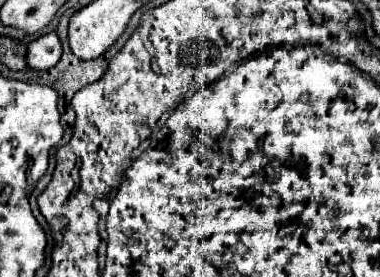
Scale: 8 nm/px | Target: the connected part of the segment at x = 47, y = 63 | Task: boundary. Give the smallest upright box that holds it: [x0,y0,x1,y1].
[27,33,63,69]

